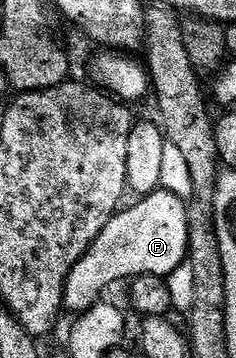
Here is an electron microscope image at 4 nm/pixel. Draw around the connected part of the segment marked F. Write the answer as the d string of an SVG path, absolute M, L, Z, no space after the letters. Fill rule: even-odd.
M158 188L152 194L144 195L134 206L126 205L118 209L113 219L99 232L99 236L89 246L89 250L73 266L72 272L65 285L64 309L78 310L84 312L102 301L101 293L108 288L112 282L124 283L126 280L138 278L141 274L154 274L160 278L168 279L177 269L182 269L189 253L189 211L186 199L172 194L166 188Z

